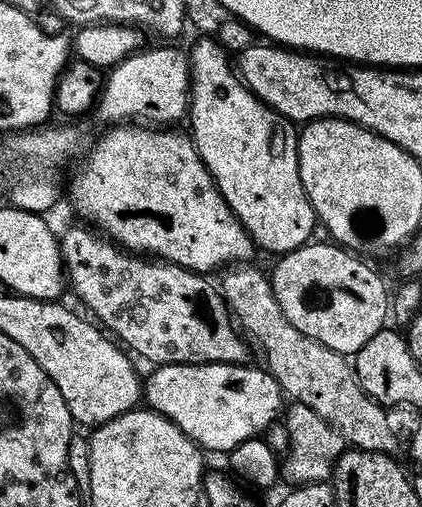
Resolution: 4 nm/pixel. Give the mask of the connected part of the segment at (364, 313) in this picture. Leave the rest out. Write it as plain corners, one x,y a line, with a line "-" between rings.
308,243
300,249
294,249
291,253
282,254
278,258
279,261
275,265
275,270
270,270
271,290
277,299
277,303
281,307
281,311
285,315
285,319
289,319
289,323
293,323
293,327
297,327
297,331
301,331
305,336
312,337
314,341
320,341
325,347
329,347
333,351
344,355
354,355
358,353
361,347
365,347
365,343
369,343
369,339
373,339
373,335
377,335
377,331
381,331
385,327
385,322
389,317
389,289
383,286
383,281
366,265
368,262
362,256
356,255
335,243
326,243
327,245
315,245
316,243

